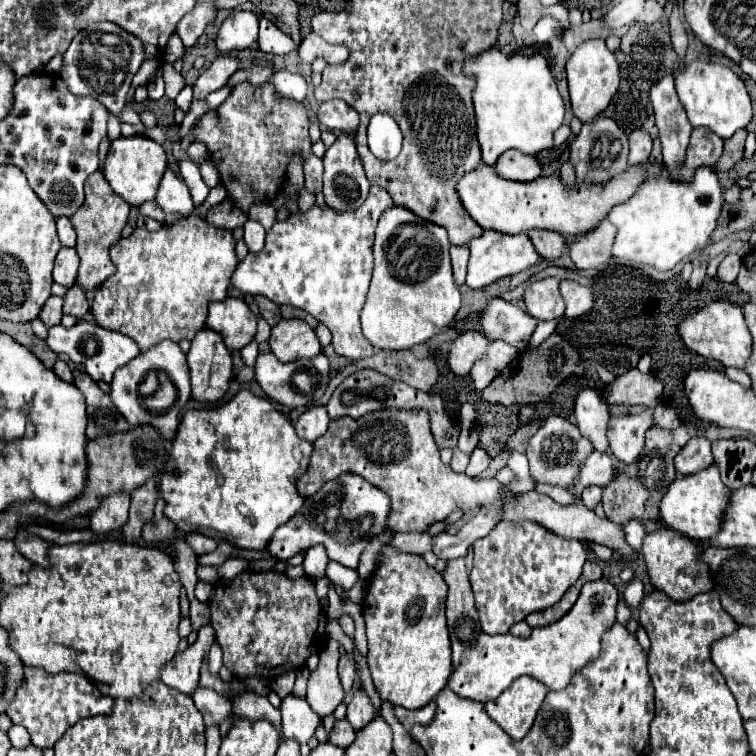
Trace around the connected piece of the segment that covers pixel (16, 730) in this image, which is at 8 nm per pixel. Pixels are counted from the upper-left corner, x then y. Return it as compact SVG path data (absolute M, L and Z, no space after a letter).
M12 725L12 729L8 731L8 737L10 737L10 741L12 741L14 747L28 749L32 745L32 739L30 739L28 731L24 727L20 727L20 725Z

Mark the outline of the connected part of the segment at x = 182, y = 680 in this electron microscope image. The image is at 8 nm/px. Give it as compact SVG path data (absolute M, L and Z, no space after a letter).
M204 625L200 629L200 639L186 651L176 653L174 659L164 665L162 681L168 687L174 687L192 697L194 691L200 687L200 667L212 643L214 643L214 631L210 625Z

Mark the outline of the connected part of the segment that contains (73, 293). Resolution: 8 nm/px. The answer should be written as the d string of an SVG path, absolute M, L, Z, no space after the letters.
M70 287L70 291L64 297L64 307L62 313L64 315L74 315L74 317L84 317L88 311L88 301L86 301L86 293L80 287Z

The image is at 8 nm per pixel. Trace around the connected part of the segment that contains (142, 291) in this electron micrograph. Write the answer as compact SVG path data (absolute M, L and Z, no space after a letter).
M188 217L178 225L164 225L160 231L148 229L134 229L128 239L120 239L116 245L110 247L110 259L116 267L116 273L110 275L98 289L92 301L92 313L100 327L120 331L132 337L142 349L148 351L156 343L170 339L192 339L206 321L206 307L210 301L226 299L226 289L230 285L230 275L236 269L236 255L234 255L234 237L228 229L218 229L208 225L204 219Z

